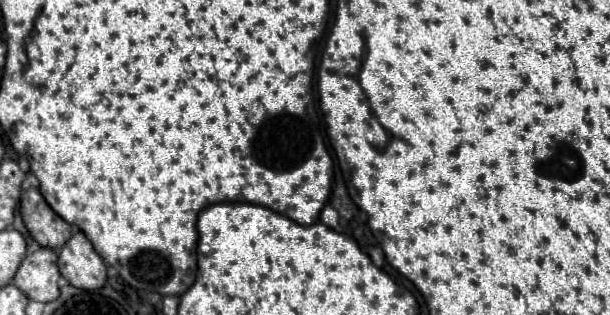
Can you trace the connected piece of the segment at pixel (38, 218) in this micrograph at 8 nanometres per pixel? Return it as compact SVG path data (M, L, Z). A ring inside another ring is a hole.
M29 187L21 197L21 217L33 239L41 247L61 249L71 237L71 225L63 221L43 199L37 187Z

